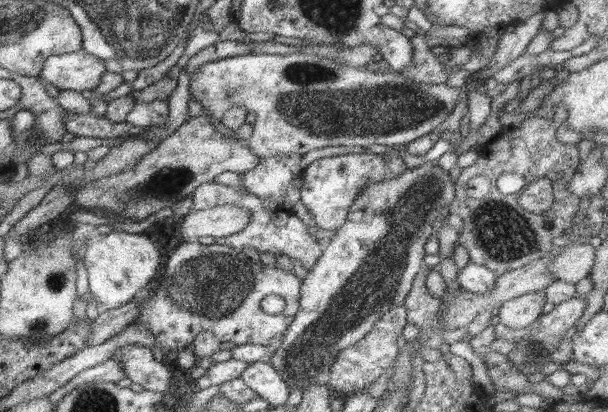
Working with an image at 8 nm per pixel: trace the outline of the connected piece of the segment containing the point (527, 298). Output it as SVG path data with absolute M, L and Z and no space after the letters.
M544 289L506 301L499 309L500 314L498 314L496 321L501 322L508 328L526 328L540 317L546 304L546 292Z

